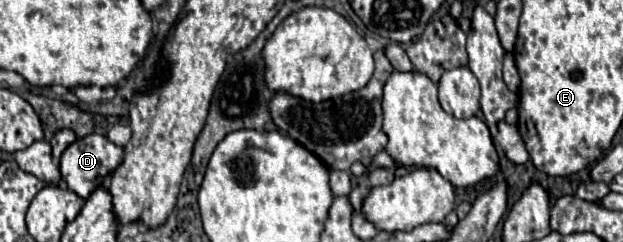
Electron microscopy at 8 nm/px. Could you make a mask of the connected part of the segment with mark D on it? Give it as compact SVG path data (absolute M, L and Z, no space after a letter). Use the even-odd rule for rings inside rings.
M88 134L84 138L78 138L76 142L72 142L62 158L60 158L60 172L62 172L62 180L68 184L68 188L72 192L76 192L80 198L88 198L90 192L100 186L104 182L104 178L122 162L122 148L112 144L106 136L100 134Z

